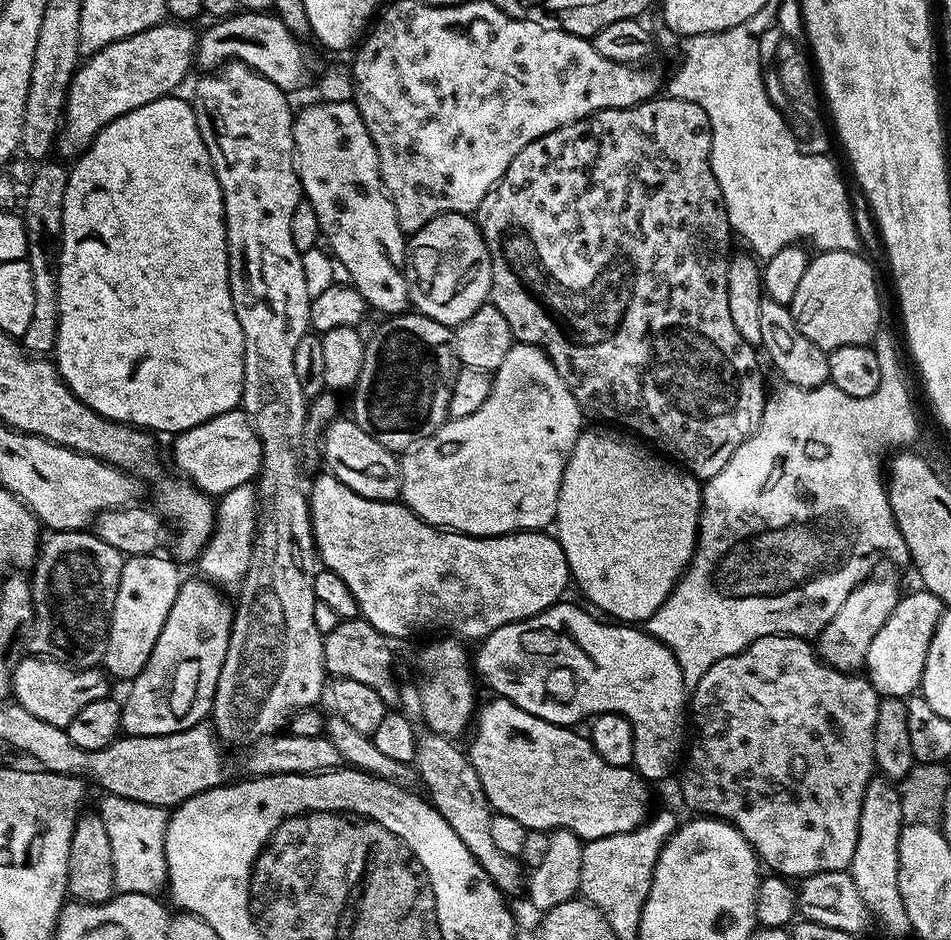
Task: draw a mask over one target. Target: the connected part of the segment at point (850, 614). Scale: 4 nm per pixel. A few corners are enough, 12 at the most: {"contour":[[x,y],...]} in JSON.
{"contour":[[894,577],[845,595],[819,633],[839,672],[865,667],[870,644],[901,599]]}

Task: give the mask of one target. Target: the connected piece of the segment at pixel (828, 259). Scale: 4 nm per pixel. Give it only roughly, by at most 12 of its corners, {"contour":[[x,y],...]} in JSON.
{"contour":[[859,251],[813,255],[791,323],[819,348],[871,345],[876,272]]}

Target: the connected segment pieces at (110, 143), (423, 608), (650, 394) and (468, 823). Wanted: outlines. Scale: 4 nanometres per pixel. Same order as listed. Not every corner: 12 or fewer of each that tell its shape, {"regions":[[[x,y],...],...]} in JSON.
{"regions":[[[193,105],[107,124],[64,186],[54,366],[179,434],[244,395]],[[316,488],[325,569],[385,638],[479,641],[570,584],[544,530],[468,536]],[[706,110],[530,142],[490,300],[585,413],[715,476],[766,392]],[[421,735],[414,771],[470,854],[505,894],[521,861],[490,838],[493,809],[469,753]]]}

